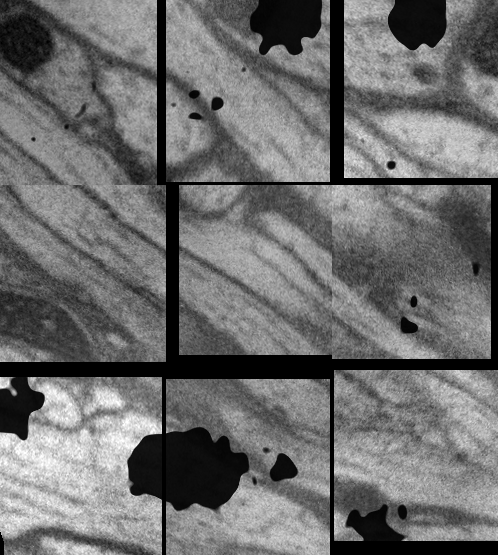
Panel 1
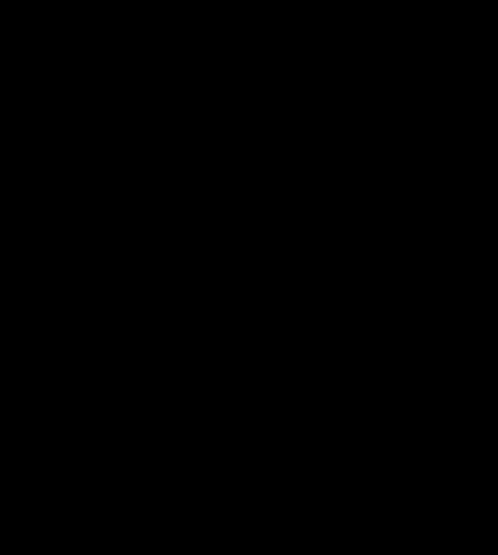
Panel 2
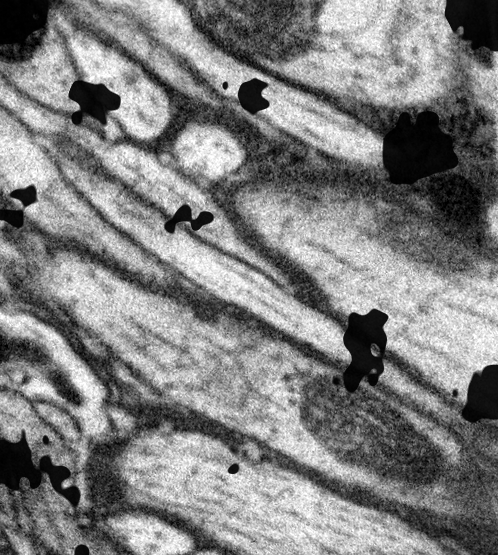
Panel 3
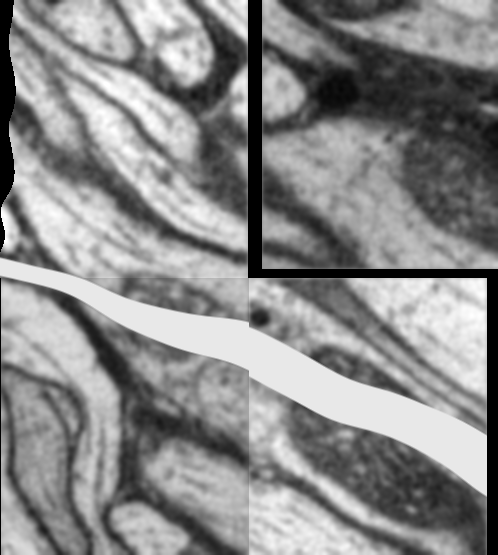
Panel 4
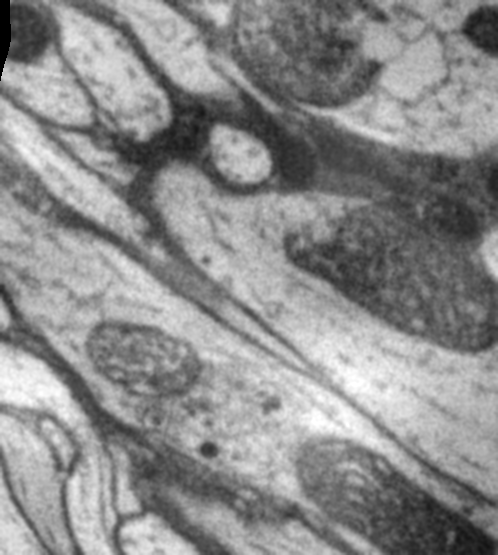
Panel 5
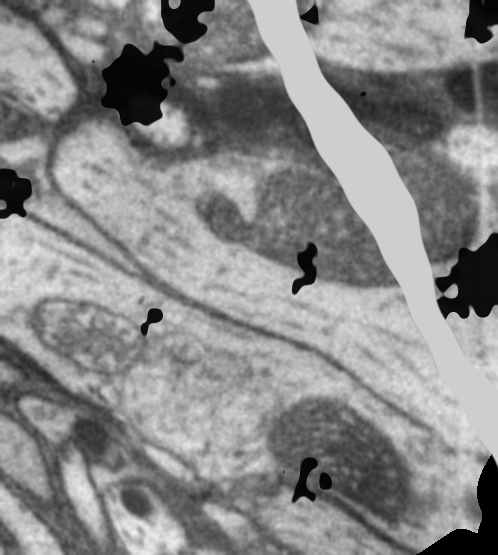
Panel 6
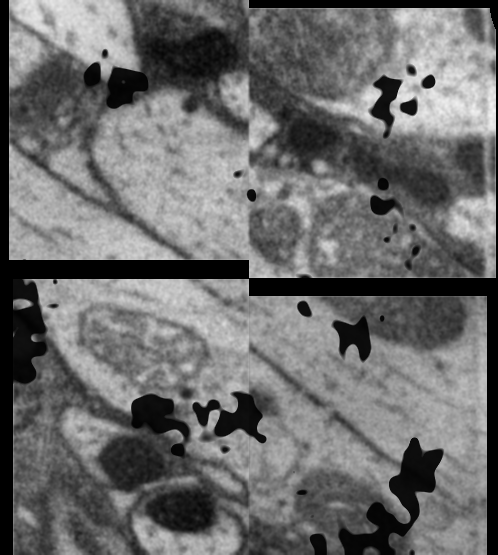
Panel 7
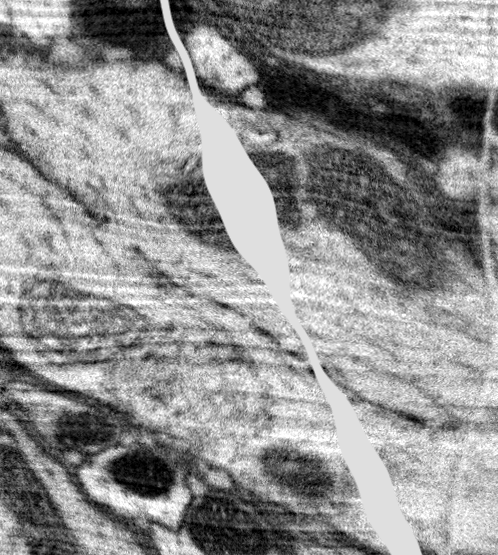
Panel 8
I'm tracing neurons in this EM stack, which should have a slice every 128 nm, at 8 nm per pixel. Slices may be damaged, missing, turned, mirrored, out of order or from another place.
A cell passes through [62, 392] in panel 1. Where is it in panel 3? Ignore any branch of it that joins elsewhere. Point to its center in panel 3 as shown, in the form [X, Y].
[58, 418]

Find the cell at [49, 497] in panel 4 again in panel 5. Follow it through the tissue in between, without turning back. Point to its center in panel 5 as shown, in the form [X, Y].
[32, 470]

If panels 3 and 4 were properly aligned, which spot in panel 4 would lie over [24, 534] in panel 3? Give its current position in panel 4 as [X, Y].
[7, 524]

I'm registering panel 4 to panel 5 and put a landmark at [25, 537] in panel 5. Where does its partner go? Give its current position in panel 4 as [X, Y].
[28, 516]

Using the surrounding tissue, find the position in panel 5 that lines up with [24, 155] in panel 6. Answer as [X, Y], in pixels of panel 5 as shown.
[100, 164]

